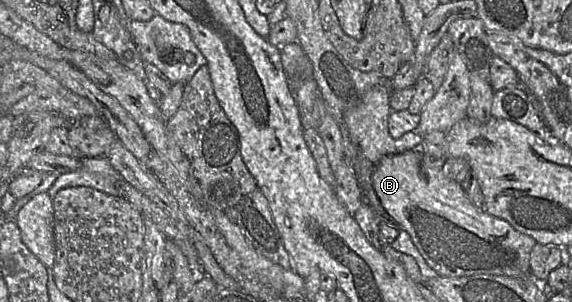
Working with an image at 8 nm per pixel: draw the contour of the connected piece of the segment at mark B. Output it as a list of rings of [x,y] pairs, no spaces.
[[[379,85],[368,90],[353,108],[349,109],[345,115],[345,123],[350,132],[351,138],[356,147],[356,158],[353,163],[353,168],[357,176],[360,187],[362,188],[368,203],[372,206],[375,212],[379,215],[382,222],[386,222],[399,230],[408,232],[411,239],[427,264],[435,270],[439,275],[448,277],[463,277],[473,275],[503,275],[509,277],[526,277],[529,276],[529,262],[531,253],[536,241],[523,233],[515,230],[507,221],[492,216],[479,209],[468,197],[462,185],[457,181],[443,175],[443,167],[446,159],[442,157],[427,156],[422,149],[423,136],[417,131],[409,131],[403,134],[400,138],[393,138],[388,131],[388,119],[391,113],[389,104],[392,88],[387,85]]]

